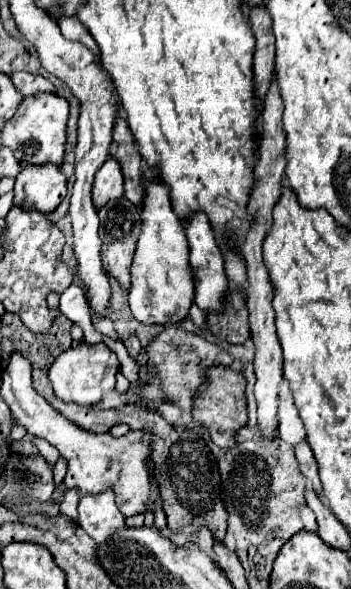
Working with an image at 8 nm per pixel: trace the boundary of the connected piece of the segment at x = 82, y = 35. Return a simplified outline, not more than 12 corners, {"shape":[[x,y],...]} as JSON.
{"shape":[[76,16],[60,18],[60,30],[68,40],[78,40],[100,56],[96,40]]}

